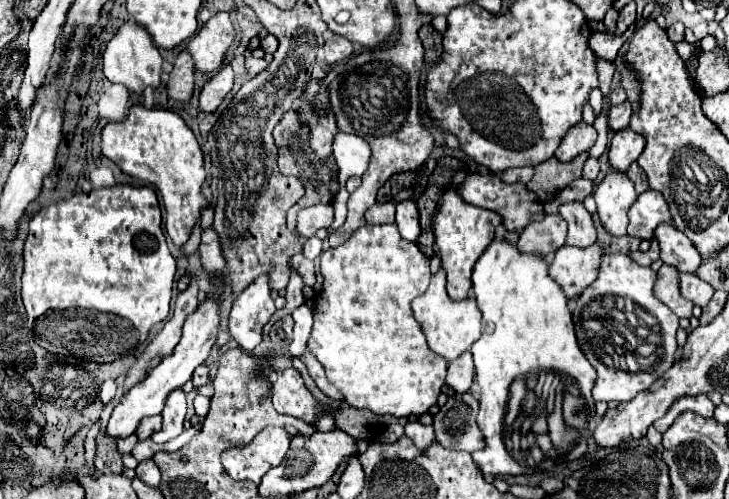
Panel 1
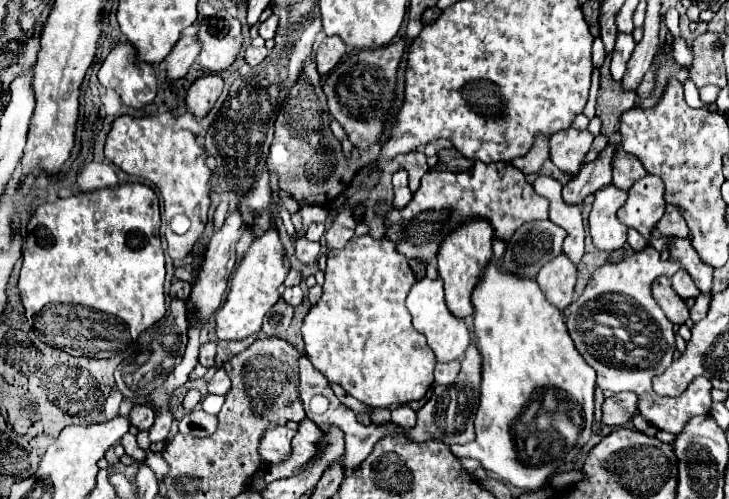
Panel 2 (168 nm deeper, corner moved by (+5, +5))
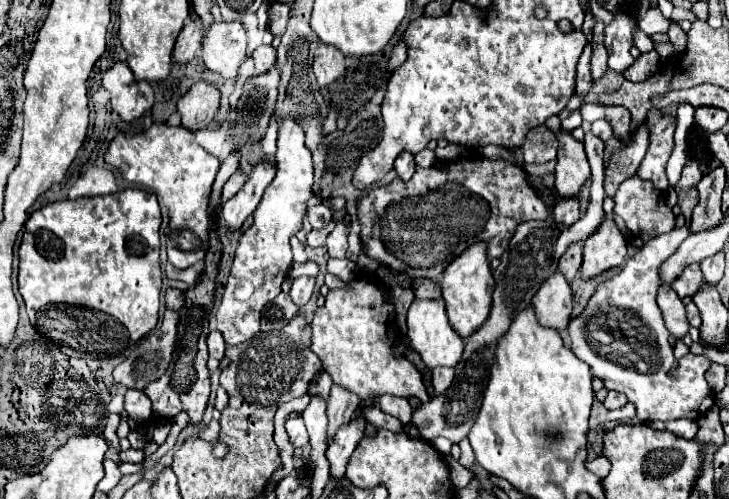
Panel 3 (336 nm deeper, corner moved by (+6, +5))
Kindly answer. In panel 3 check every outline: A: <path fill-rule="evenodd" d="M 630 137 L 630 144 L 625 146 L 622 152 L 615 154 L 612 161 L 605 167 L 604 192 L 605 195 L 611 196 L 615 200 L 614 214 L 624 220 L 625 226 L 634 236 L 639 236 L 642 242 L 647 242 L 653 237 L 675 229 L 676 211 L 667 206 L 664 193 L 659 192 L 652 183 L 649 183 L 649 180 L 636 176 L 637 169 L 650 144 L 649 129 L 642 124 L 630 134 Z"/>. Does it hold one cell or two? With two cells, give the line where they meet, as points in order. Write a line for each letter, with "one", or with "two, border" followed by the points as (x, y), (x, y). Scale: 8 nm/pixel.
A: two, border (635, 175), (629, 176), (618, 187), (612, 197)

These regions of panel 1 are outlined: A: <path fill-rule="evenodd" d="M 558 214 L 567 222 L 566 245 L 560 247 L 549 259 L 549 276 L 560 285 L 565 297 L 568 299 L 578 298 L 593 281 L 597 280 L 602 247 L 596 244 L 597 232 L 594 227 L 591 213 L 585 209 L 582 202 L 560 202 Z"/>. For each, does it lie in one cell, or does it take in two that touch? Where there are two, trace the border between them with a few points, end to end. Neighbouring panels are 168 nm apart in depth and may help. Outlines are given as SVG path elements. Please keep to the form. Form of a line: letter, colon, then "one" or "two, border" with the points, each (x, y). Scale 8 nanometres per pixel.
A: two, border (566, 244), (580, 247), (595, 244)

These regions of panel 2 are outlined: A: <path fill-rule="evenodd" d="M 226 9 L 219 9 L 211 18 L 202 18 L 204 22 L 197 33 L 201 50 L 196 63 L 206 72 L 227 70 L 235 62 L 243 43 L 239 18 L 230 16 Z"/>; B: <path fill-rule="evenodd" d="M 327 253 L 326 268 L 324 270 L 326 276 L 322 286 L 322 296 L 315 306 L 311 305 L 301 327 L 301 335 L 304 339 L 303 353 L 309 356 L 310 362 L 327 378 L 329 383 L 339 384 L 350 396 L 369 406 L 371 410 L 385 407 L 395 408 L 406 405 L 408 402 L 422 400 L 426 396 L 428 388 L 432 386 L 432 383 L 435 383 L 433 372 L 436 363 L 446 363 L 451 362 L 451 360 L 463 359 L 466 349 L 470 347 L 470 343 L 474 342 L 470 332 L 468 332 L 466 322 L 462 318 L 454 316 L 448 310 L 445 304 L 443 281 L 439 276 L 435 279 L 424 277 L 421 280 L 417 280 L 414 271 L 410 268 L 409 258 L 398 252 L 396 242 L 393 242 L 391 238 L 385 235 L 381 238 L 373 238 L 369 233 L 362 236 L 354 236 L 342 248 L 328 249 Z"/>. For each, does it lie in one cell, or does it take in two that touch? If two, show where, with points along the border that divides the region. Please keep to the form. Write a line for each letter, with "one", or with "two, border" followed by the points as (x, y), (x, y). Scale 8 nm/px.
A: one
B: two, border (417, 280), (404, 300), (405, 307), (411, 316), (411, 323), (425, 338), (437, 362)

